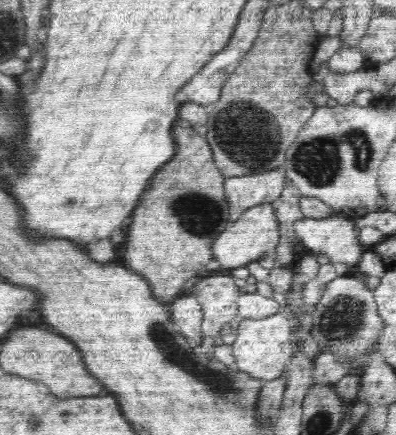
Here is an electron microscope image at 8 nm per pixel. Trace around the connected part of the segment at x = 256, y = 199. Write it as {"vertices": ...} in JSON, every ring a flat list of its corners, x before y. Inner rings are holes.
{"vertices":[[282,168,261,174,226,178,224,195,229,205,231,222,239,220,239,216,242,216,248,208,277,200,286,180]]}

